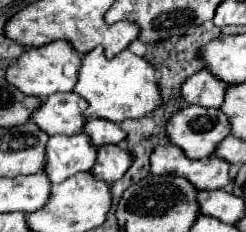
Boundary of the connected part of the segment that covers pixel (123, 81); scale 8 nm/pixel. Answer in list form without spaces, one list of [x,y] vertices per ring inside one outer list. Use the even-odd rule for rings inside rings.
[[[99,46],[83,54],[79,80],[73,92],[85,98],[89,104],[85,110],[85,118],[97,116],[97,118],[111,120],[117,124],[129,118],[143,118],[151,114],[161,102],[157,82],[155,82],[155,68],[145,58],[135,56],[129,50],[123,50],[113,60],[107,60],[103,54],[103,48]]]

